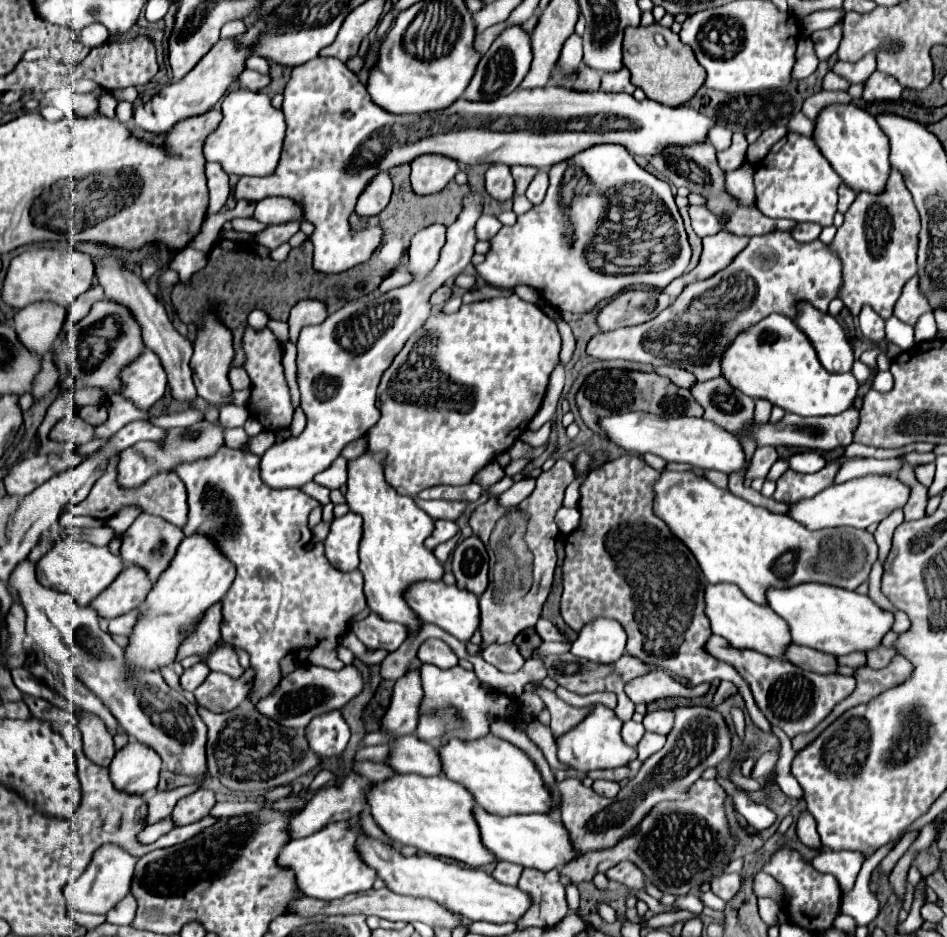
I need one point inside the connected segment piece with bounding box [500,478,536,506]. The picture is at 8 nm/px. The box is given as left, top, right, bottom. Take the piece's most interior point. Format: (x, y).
(520, 490)

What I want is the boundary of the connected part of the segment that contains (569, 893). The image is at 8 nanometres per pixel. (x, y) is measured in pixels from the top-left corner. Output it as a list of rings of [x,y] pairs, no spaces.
[[[568,883],[566,887],[566,898],[569,908],[576,913],[579,908],[579,891],[576,885]]]

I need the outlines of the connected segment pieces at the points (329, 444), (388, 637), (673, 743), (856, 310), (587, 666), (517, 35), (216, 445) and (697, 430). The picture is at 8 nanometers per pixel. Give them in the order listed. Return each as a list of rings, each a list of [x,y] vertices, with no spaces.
[[[474,190],[464,200],[464,210],[446,232],[446,244],[440,250],[440,260],[432,276],[416,280],[402,288],[380,296],[366,296],[348,302],[338,312],[330,314],[318,326],[306,326],[298,338],[298,386],[302,410],[308,418],[304,432],[273,444],[260,462],[262,480],[272,488],[302,488],[318,472],[326,470],[352,440],[362,438],[372,428],[380,410],[376,408],[376,388],[382,372],[392,364],[406,340],[424,326],[430,316],[428,298],[448,278],[452,280],[472,262],[474,256],[474,224],[480,218],[480,198]]]
[[[372,612],[356,622],[352,626],[352,632],[372,650],[376,648],[382,648],[386,652],[394,652],[398,650],[398,646],[406,640],[406,634],[408,630],[398,624],[398,622],[386,622],[386,620],[380,620],[380,616],[374,616]]]
[[[676,706],[672,708],[672,712],[674,712],[674,726],[666,736],[664,748],[654,752],[650,758],[642,762],[636,776],[630,778],[630,782],[618,792],[616,798],[606,798],[606,796],[596,794],[592,788],[586,788],[582,780],[578,778],[566,778],[558,784],[560,798],[564,800],[564,804],[560,806],[562,822],[568,828],[572,840],[576,840],[576,848],[580,848],[582,852],[588,852],[588,850],[606,850],[606,848],[616,846],[620,840],[624,840],[632,830],[640,826],[640,822],[650,814],[650,810],[656,804],[666,802],[666,800],[686,800],[690,786],[702,778],[702,772],[710,766],[718,766],[730,756],[732,734],[730,734],[730,728],[724,716],[718,710],[708,708],[708,706]]]
[[[892,170],[888,192],[884,192],[884,196],[856,196],[844,214],[844,224],[830,242],[830,250],[842,262],[842,286],[838,298],[854,316],[858,316],[864,306],[872,306],[884,320],[892,318],[894,304],[902,294],[904,284],[916,274],[918,232],[918,210],[898,170]]]
[[[566,652],[566,654],[560,654],[560,656],[548,656],[546,670],[548,670],[548,676],[552,676],[560,686],[564,686],[564,688],[568,688],[576,694],[592,694],[592,692],[604,692],[604,690],[610,690],[610,692],[618,694],[618,692],[624,690],[624,686],[630,680],[656,670],[656,666],[644,664],[640,658],[636,658],[628,652],[612,664],[594,664],[594,662],[588,662],[584,658],[578,658],[574,654]]]
[[[514,24],[514,26],[504,28],[496,36],[496,40],[492,42],[490,50],[478,62],[476,74],[470,82],[470,86],[466,88],[466,100],[496,100],[500,96],[514,92],[520,86],[520,82],[524,80],[524,76],[528,74],[530,62],[532,62],[530,32],[526,32],[522,28],[522,24]]]
[[[222,406],[216,424],[204,420],[204,422],[198,422],[198,424],[188,426],[188,428],[168,428],[164,440],[158,440],[158,442],[148,440],[148,442],[134,444],[134,446],[126,448],[124,452],[120,452],[118,466],[116,466],[116,472],[118,472],[116,482],[120,484],[120,488],[136,490],[136,488],[140,488],[144,482],[148,482],[152,476],[156,476],[160,472],[174,472],[176,466],[180,466],[184,462],[196,462],[196,460],[210,458],[224,446],[224,432],[228,428],[242,428],[246,418],[248,418],[246,408]]]
[[[628,412],[604,418],[600,420],[600,426],[608,438],[624,450],[634,450],[638,454],[652,452],[656,456],[662,456],[666,462],[686,462],[694,468],[720,470],[726,474],[748,470],[752,464],[734,434],[704,418],[664,418],[652,416],[648,412]]]

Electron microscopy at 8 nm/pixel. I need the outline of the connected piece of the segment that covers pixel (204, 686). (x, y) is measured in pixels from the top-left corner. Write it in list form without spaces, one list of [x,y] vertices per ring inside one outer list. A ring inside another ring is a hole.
[[[248,668],[244,676],[240,676],[238,680],[210,672],[206,680],[194,690],[194,696],[200,706],[214,712],[226,712],[236,708],[248,696],[248,690],[252,688],[252,680],[254,680],[252,668]]]

